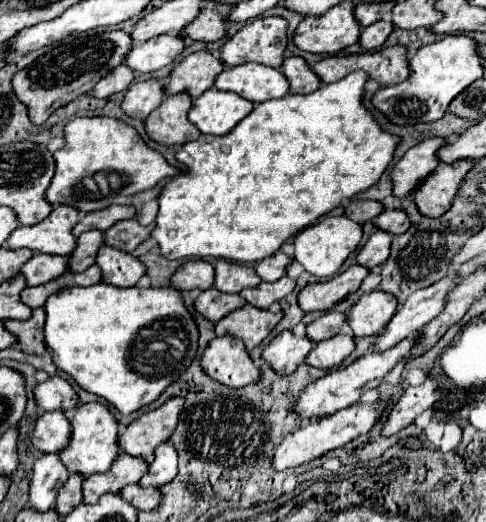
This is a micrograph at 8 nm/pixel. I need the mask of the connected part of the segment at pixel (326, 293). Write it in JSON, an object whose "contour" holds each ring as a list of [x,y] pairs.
{"contour":[[[351,265],[347,271],[335,275],[329,281],[311,283],[301,289],[297,295],[299,307],[307,311],[329,311],[335,303],[345,299],[349,293],[355,293],[363,281],[363,277],[369,273],[369,269],[361,265]]]}

